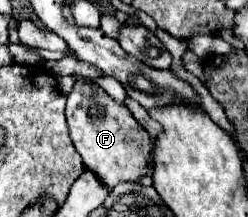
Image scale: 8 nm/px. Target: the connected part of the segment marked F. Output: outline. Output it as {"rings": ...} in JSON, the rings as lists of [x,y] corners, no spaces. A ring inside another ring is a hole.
{"rings":[[[76,77],[74,87],[66,97],[66,119],[72,143],[82,155],[84,165],[92,169],[108,189],[120,181],[138,181],[150,171],[150,153],[154,141],[130,115],[126,105],[116,103],[102,87],[86,81],[84,77]]]}

